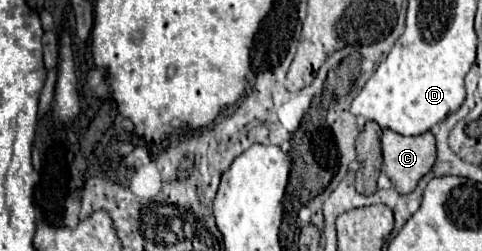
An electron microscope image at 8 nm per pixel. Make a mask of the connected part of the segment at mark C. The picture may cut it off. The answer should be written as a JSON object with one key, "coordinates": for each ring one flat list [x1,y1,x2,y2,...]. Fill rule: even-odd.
{"coordinates":[[384,129,382,153,384,171,392,179,398,193,410,193,434,165,434,135,428,131,416,137,404,137,392,129]]}

